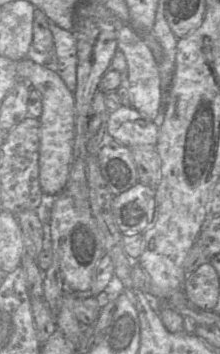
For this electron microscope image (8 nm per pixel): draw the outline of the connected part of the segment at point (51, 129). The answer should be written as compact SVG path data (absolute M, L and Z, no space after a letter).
M25 58L16 62L16 73L20 80L25 80L42 97L42 114L39 132L39 183L42 193L52 199L63 192L72 161L73 141L75 137L75 100L71 92L56 71L46 65L36 64Z

